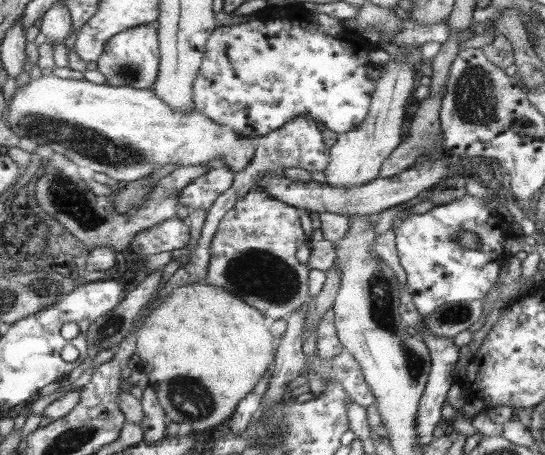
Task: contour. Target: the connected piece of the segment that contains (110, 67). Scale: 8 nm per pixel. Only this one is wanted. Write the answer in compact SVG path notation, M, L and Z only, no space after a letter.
M156 22L139 25L116 34L107 41L103 54L97 60L97 71L107 79L110 86L129 86L146 90L153 89L158 79L158 66L161 64L158 26Z

